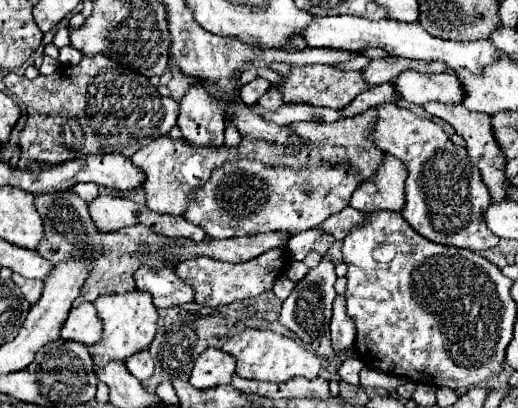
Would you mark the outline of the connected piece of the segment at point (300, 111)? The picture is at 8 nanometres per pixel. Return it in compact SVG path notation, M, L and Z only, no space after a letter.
M252 105L252 109L260 109L270 121L276 121L278 125L290 125L294 121L310 121L310 119L324 119L324 121L338 121L340 115L334 109L324 107L312 107L312 105L284 105L274 113L268 113L260 105Z

